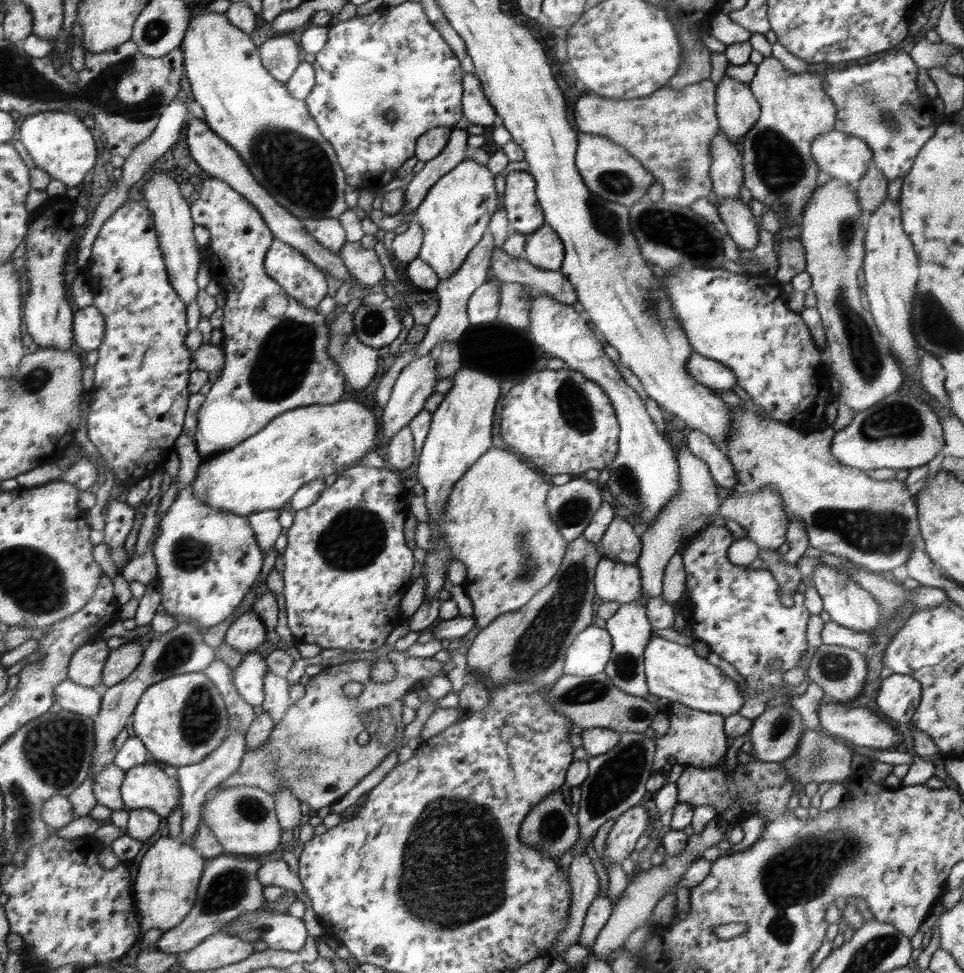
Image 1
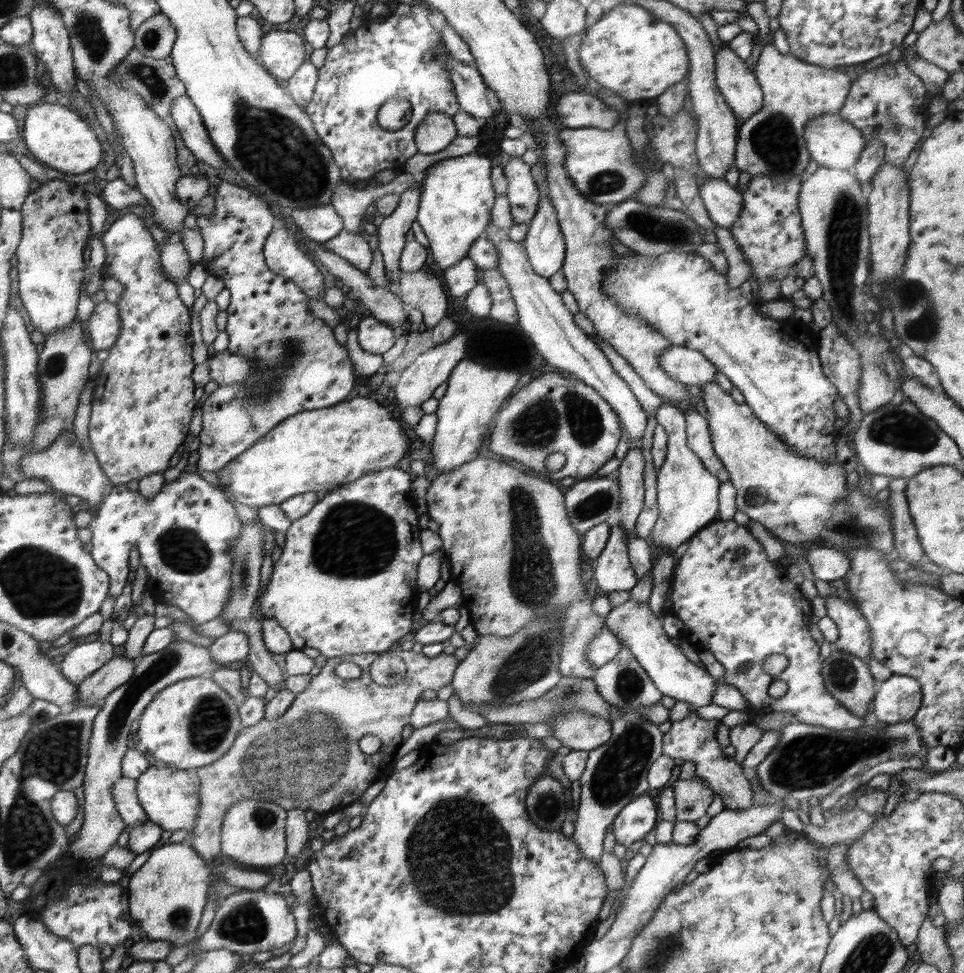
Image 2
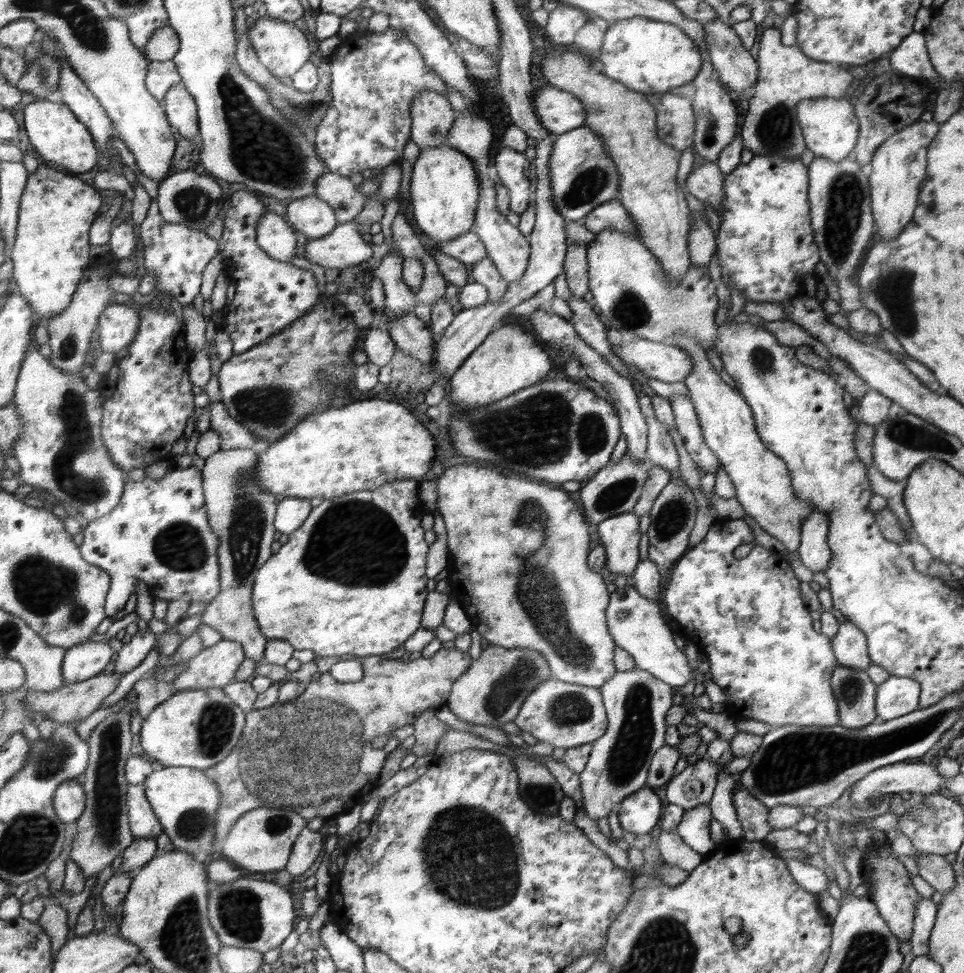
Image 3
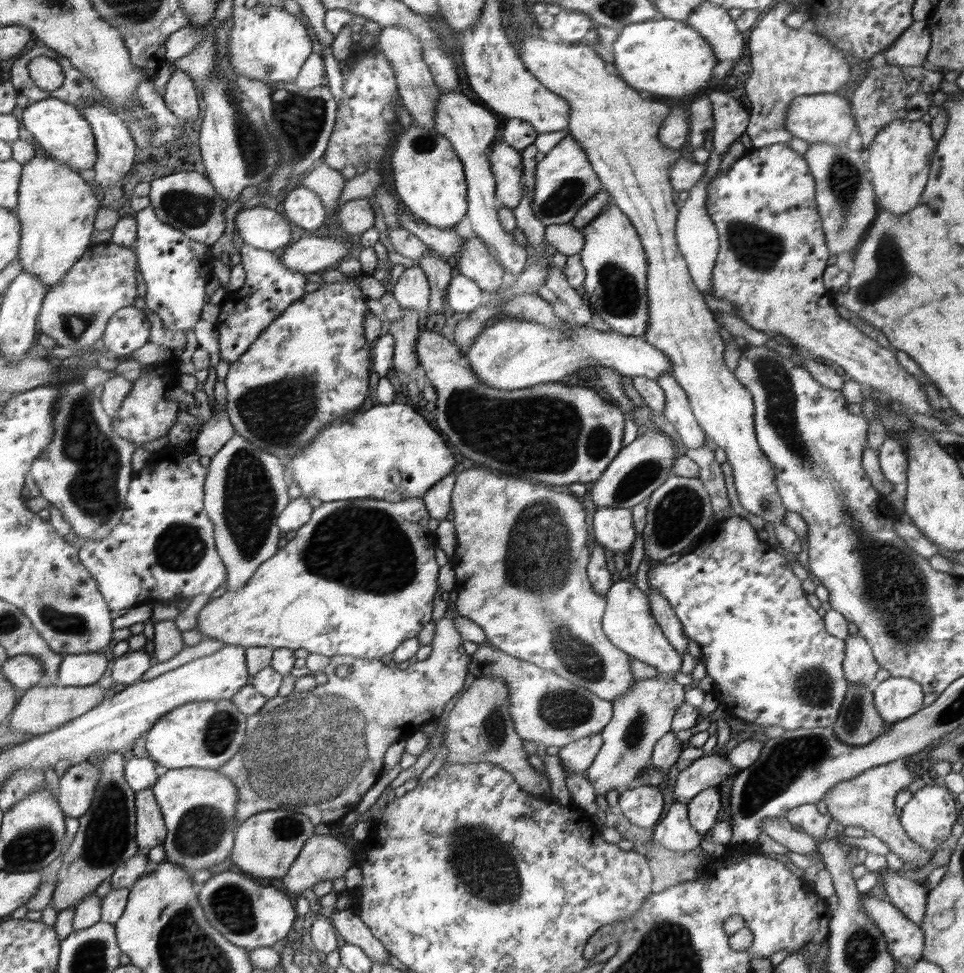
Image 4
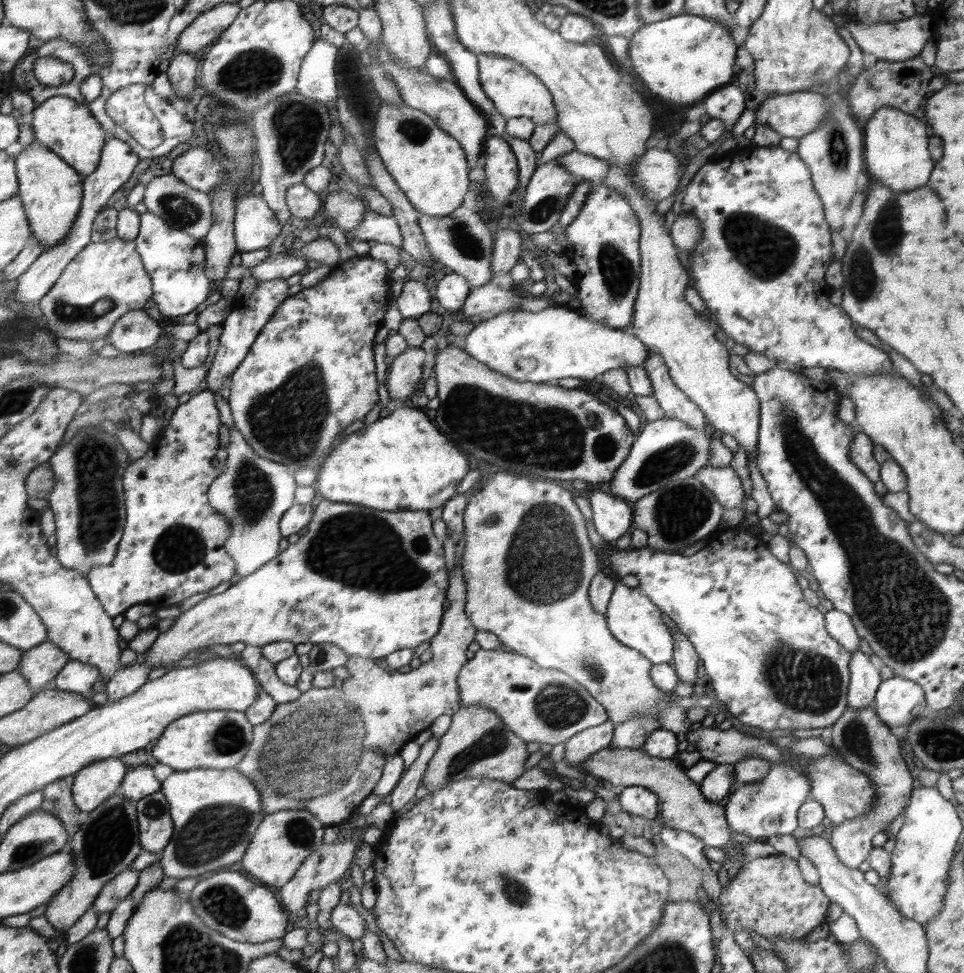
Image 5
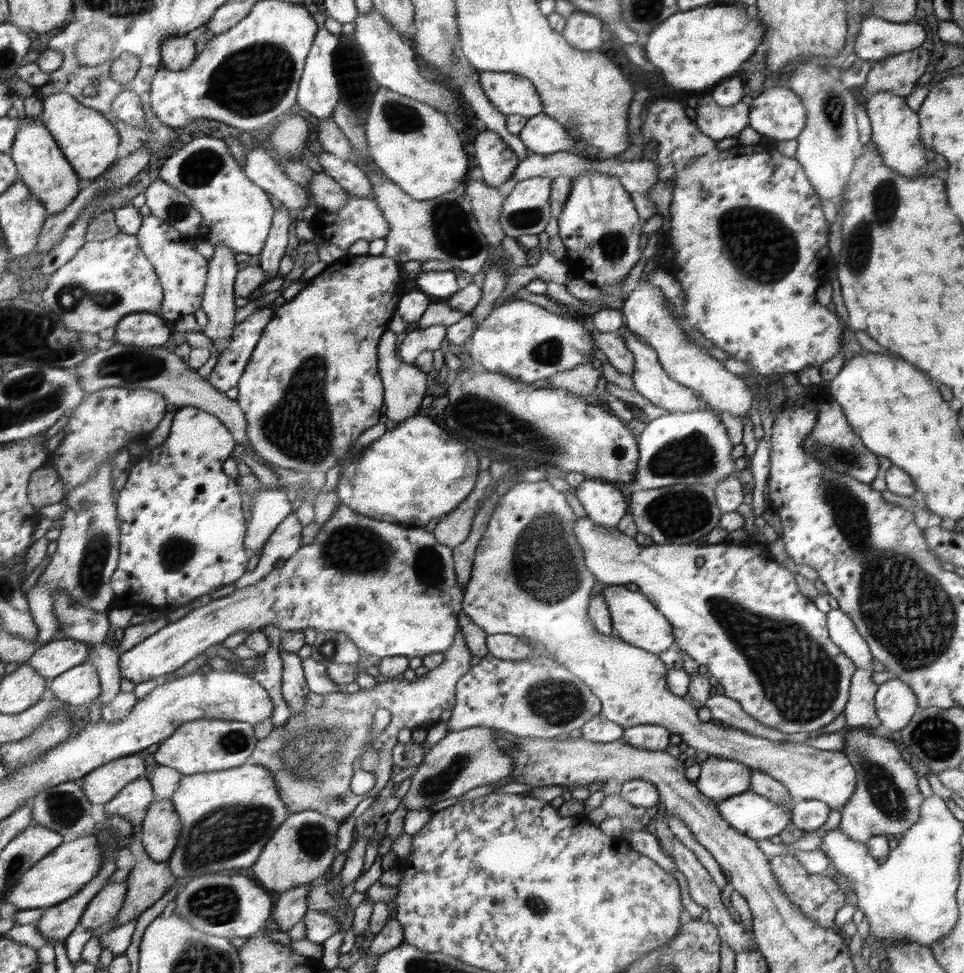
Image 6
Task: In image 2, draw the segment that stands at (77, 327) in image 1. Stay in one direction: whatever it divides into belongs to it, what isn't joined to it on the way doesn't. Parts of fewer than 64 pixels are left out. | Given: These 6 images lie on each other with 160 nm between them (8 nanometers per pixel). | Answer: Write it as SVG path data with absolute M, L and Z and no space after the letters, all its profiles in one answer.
M109 301L96 304L86 328L95 349L104 350L114 347L121 332L117 304Z

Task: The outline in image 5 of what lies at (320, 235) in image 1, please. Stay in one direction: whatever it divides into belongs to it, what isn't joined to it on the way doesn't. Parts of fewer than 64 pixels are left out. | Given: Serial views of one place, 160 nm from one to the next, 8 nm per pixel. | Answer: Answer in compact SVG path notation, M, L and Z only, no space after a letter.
M303 182L287 188L285 203L291 216L302 220L310 220L323 205L323 195L310 190Z

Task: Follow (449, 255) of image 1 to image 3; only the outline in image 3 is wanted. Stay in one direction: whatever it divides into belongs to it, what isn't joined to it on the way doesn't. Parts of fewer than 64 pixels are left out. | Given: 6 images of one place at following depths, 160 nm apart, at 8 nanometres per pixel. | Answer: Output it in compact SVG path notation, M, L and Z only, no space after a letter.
M444 143L432 148L420 148L412 166L408 189L416 224L437 242L452 240L473 230L481 192L481 180L477 180L478 177L476 164L465 153Z

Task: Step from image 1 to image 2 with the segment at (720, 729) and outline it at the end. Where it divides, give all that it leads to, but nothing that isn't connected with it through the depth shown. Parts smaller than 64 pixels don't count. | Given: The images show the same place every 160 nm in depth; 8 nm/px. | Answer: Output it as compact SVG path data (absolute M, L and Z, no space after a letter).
M692 707L690 715L680 721L672 722L669 732L662 736L662 754L668 758L679 761L691 761L696 766L696 776L700 776L709 784L713 791L722 797L724 807L730 811L742 811L750 809L753 806L752 788L753 786L744 776L744 770L741 765L728 759L722 747L717 741L717 729L722 724L720 720L700 719L696 713L696 708Z

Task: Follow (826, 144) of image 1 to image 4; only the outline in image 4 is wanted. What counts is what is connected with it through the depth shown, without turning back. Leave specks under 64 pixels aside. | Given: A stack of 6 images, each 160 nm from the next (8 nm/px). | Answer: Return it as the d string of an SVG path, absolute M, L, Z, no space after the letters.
M821 93L797 96L790 102L785 127L792 136L802 138L808 143L830 143L841 145L848 142L850 134L856 130L851 104L834 93Z

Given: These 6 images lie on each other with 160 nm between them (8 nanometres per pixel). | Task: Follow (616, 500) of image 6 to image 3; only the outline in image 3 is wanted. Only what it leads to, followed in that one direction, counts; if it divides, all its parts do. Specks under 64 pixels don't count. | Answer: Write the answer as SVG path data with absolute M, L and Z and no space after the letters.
M632 511L619 514L598 523L593 530L605 548L606 568L610 579L617 574L628 577L640 560L638 550L638 516Z

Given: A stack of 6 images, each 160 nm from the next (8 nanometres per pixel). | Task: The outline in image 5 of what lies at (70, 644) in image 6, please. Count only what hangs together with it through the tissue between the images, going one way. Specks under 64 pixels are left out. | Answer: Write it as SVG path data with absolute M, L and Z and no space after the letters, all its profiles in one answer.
M46 640L38 646L23 651L17 669L23 674L36 694L50 680L56 678L69 661L70 658L62 648Z

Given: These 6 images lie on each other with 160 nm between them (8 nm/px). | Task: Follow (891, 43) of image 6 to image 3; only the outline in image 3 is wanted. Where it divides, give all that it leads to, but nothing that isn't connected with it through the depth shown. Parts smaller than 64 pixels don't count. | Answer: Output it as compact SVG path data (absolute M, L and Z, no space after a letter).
M912 31L899 46L892 51L890 66L894 71L922 77L934 87L944 80L935 71L926 48L926 39L923 32Z

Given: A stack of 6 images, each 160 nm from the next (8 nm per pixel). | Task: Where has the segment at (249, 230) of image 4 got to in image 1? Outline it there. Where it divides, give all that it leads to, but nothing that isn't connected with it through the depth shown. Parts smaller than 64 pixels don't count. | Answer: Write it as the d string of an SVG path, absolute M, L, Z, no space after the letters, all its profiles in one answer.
M274 239L265 256L265 269L277 284L307 308L316 306L326 297L326 276L304 253L284 241Z

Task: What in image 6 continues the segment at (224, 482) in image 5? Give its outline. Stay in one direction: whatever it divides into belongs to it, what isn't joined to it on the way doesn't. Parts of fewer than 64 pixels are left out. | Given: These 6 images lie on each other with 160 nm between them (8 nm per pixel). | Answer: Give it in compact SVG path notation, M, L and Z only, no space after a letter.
M266 484L260 486L258 495L253 495L247 511L251 512L248 531L246 531L246 548L261 557L264 545L277 526L291 513L292 497L287 489L274 487L266 490Z

